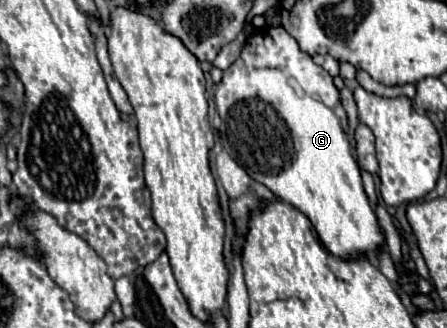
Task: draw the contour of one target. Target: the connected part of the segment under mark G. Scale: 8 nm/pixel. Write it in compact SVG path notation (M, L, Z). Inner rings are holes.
M266 27L262 33L254 33L254 37L246 41L246 45L244 45L240 57L230 65L230 69L224 71L222 81L216 85L216 109L218 109L218 115L220 115L220 119L222 119L222 133L226 135L228 143L230 143L230 147L232 147L232 151L234 151L234 153L232 153L234 159L246 169L246 173L248 173L254 181L266 185L266 187L268 187L278 199L282 199L284 203L290 203L290 205L294 205L296 209L300 209L300 211L312 221L314 229L318 231L318 237L322 239L322 243L326 245L326 249L328 249L334 257L366 257L368 253L374 253L374 251L378 251L380 247L386 245L386 235L384 235L384 231L382 231L382 227L380 227L380 223L378 223L378 217L376 217L376 213L372 211L370 201L368 201L368 197L366 197L366 193L364 193L362 179L360 179L360 169L358 169L358 163L356 163L354 157L352 157L350 143L348 143L348 139L346 139L346 133L344 133L344 129L342 129L342 125L340 125L340 121L338 121L338 117L332 113L332 111L344 111L344 109L342 109L342 103L340 103L340 93L338 93L338 89L334 87L332 77L330 77L322 67L314 65L314 61L310 59L310 55L302 53L300 47L298 47L298 43L296 43L296 39L290 37L282 27ZM290 75L300 83L300 87L302 87L304 91L316 95L318 99L312 97L312 95L306 95L306 93L304 93L304 95L298 95L298 93L290 87L290 83L288 83Z

